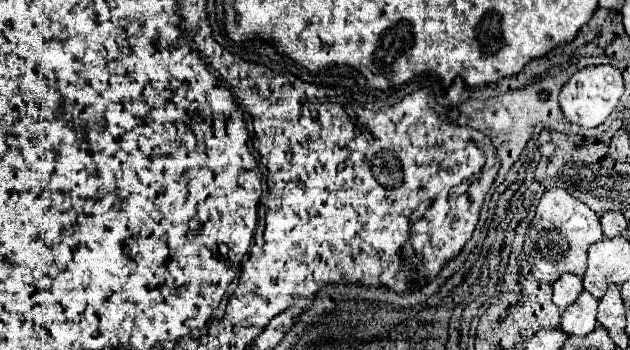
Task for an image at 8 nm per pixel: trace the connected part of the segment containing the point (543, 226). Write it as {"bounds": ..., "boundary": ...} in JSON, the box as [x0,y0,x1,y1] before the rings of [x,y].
{"bounds":[524,188,602,282],"boundary":[[[564,188],[548,190],[536,208],[536,214],[526,230],[524,256],[532,268],[532,276],[540,282],[556,282],[560,274],[572,272],[584,276],[586,272],[586,250],[590,244],[602,238],[598,214],[592,212],[584,202],[568,194]]]}

